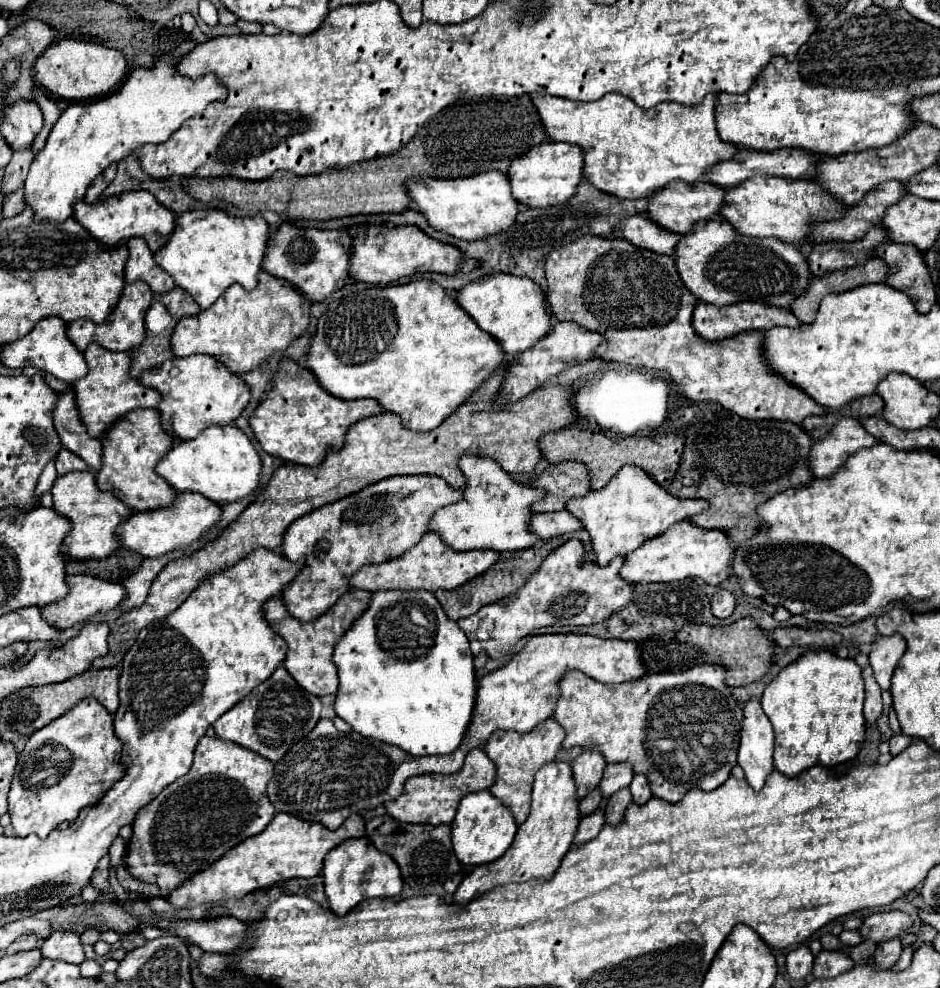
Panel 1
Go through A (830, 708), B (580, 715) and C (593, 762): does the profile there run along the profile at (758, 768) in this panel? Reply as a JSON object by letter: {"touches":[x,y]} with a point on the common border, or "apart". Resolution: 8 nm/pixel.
{"A":{"touches":[772,729]},"B":{"touches":[740,733]},"C":"apart"}

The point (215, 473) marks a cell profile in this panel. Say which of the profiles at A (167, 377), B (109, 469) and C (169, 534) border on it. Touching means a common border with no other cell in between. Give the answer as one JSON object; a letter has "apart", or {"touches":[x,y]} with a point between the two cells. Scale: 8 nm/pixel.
{"A":{"touches":[203,431]},"B":{"touches":[163,476]},"C":{"touches":[199,493]}}

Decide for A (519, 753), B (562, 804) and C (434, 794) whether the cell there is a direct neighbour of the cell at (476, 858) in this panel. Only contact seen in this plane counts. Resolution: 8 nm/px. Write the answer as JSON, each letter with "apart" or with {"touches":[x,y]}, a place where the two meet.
{"A":{"touches":[505,806]},"B":{"touches":[501,855]},"C":{"touches":[462,798]}}

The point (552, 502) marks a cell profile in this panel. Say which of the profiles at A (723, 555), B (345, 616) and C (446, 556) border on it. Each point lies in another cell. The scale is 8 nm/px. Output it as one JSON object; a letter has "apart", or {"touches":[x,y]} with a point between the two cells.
{"A":"apart","B":"apart","C":"apart"}

